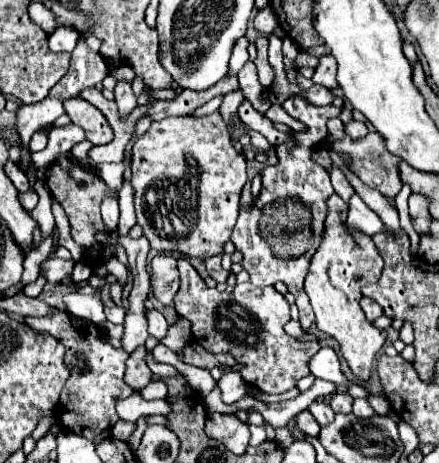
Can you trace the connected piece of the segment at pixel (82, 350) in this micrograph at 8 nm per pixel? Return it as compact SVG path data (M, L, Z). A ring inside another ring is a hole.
M56 309L52 317L30 317L30 327L40 333L50 333L66 347L64 363L70 369L70 379L64 385L60 409L56 411L60 425L88 439L94 439L102 431L108 431L118 421L116 403L134 393L132 387L124 383L124 363L128 359L128 353L116 349L98 329L98 325L72 317L62 309Z

